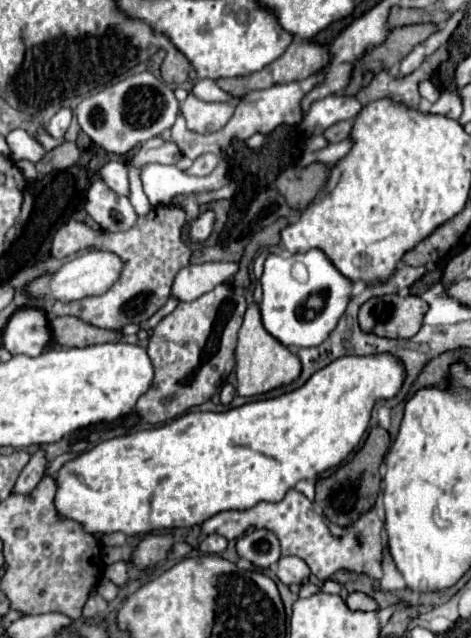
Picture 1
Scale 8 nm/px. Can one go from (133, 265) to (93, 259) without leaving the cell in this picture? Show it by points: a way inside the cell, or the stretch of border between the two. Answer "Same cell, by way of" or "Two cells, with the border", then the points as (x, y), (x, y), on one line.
Two cells, with the border (56, 301), (71, 302), (86, 296), (104, 294), (120, 277), (123, 270), (123, 262), (116, 254), (101, 250), (91, 249), (83, 251), (71, 258)

